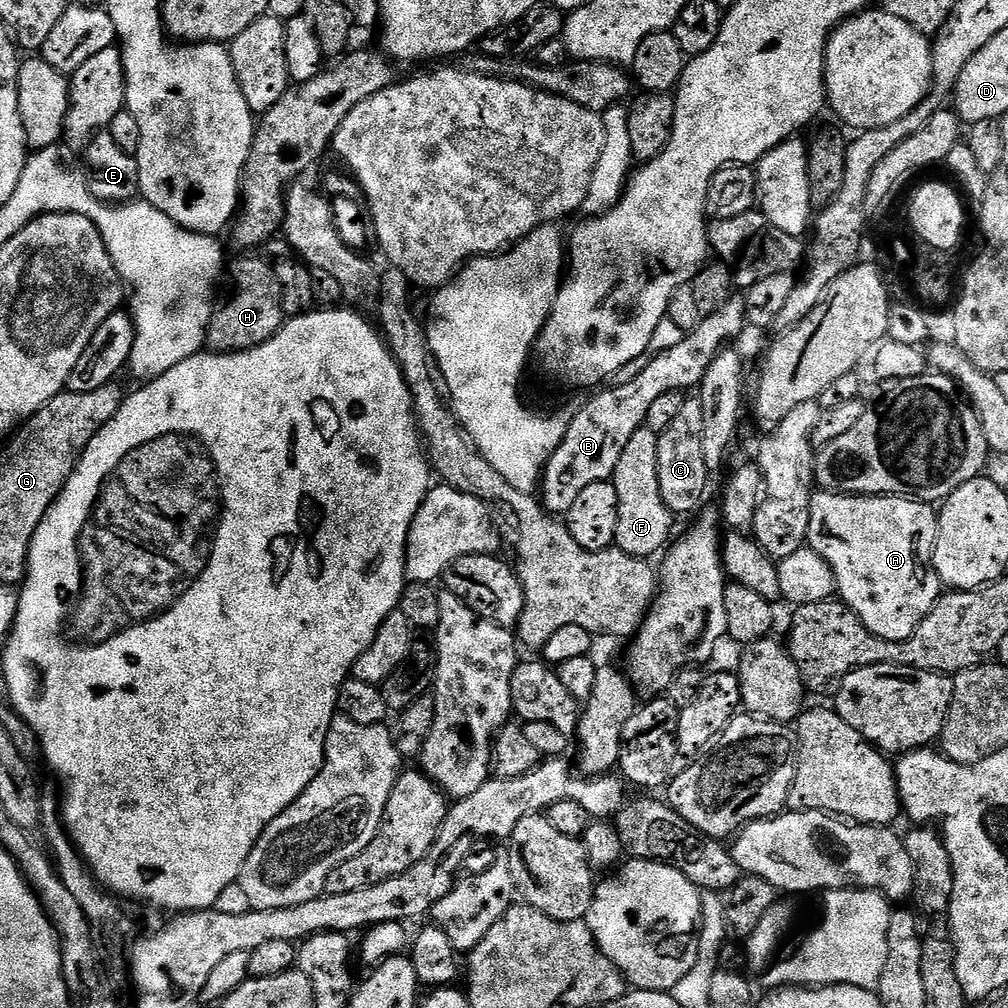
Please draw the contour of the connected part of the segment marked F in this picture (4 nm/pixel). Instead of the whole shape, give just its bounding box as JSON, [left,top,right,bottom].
[611,426,674,558]

